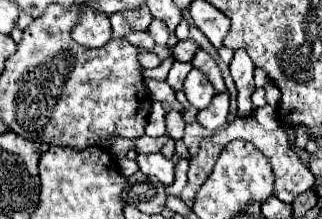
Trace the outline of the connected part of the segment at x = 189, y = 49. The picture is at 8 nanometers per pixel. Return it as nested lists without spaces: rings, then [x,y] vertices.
[[[186,39],[186,41],[178,41],[178,45],[174,47],[172,53],[174,53],[176,61],[190,61],[194,57],[194,51],[196,49],[198,49],[196,43],[190,41],[190,39]]]

